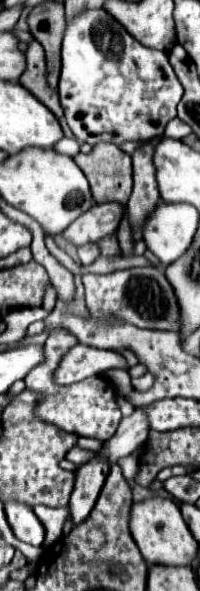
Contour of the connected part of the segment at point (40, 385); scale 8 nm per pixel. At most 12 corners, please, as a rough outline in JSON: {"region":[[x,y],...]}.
{"region":[[77,338],[45,342],[45,362],[25,376],[45,394],[35,410],[77,436],[105,442],[121,410],[103,376],[59,386],[57,362]]}

